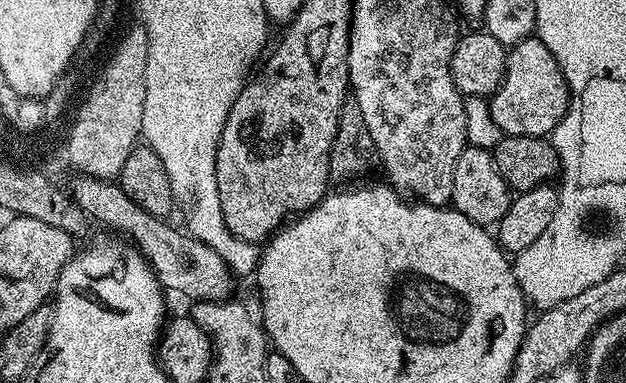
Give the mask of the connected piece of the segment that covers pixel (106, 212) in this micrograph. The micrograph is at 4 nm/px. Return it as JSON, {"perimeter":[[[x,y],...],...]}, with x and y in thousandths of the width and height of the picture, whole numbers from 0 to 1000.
{"perimeter":[[[123,457],[121,473],[112,493],[112,514],[125,538],[141,551],[155,587],[168,585],[173,595],[182,595],[188,606],[200,606],[206,616],[209,634],[216,640],[225,668],[243,695],[243,710],[254,726],[257,744],[264,755],[276,752],[281,762],[289,762],[294,773],[302,773],[302,786],[318,789],[323,783],[363,783],[372,770],[371,731],[374,713],[364,700],[364,689],[335,642],[329,642],[319,627],[312,627],[299,603],[286,606],[281,595],[268,587],[267,572],[241,564],[227,538],[220,538],[200,507],[190,478],[179,470],[158,470],[149,460]]]}

